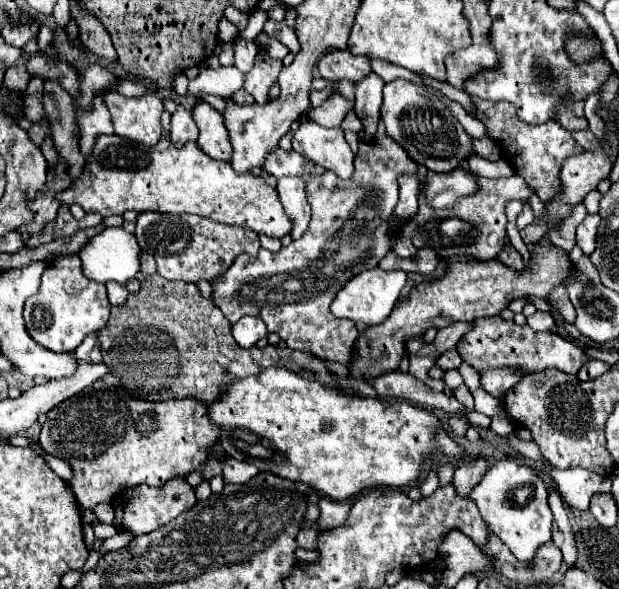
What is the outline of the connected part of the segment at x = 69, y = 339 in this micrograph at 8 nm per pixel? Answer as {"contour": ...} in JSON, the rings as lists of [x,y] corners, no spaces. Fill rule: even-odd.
{"contour":[[[77,254],[57,256],[43,272],[41,290],[25,300],[25,328],[29,336],[51,352],[75,352],[83,338],[99,332],[109,320],[109,300],[105,286],[91,282],[83,270]]]}

